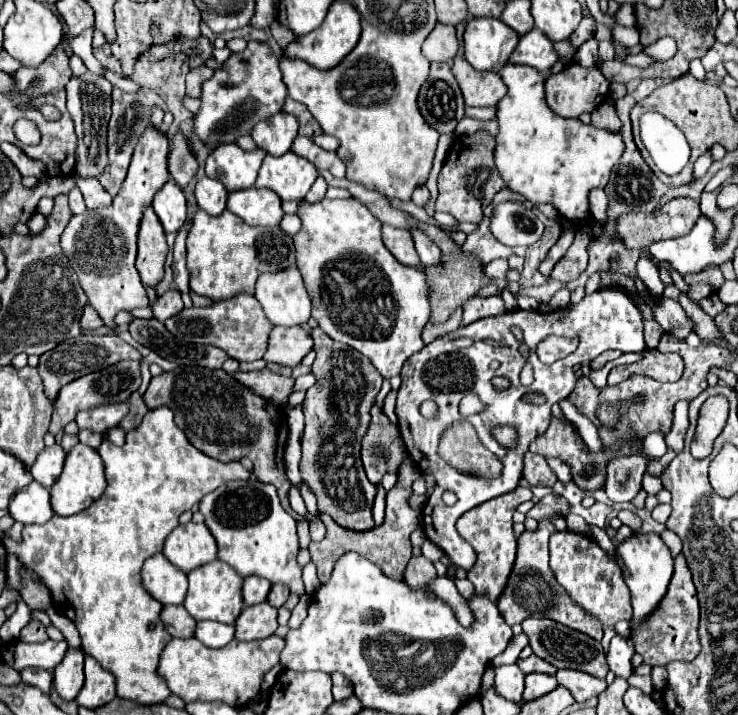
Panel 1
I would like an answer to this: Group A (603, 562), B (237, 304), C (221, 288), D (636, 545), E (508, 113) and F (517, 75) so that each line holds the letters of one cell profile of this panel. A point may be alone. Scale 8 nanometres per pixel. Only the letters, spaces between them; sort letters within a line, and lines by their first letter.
A
B
C
D
E F

